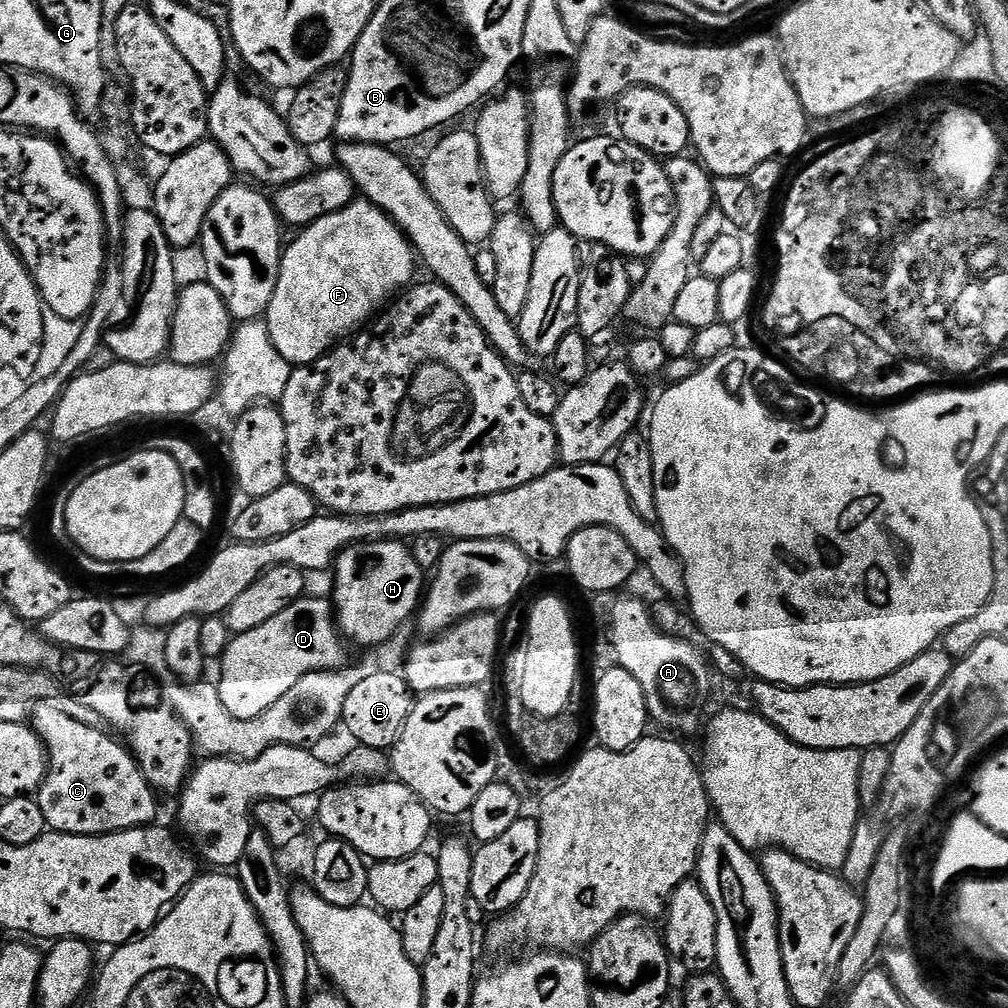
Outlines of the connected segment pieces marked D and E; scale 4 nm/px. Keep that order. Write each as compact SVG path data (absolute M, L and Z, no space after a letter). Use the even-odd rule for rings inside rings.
M305 595L282 610L282 614L274 614L270 622L262 622L262 626L254 626L254 630L233 635L218 664L218 687L222 705L234 718L257 718L304 674L334 671L349 663L349 645L336 626L333 605L324 600Z
M379 672L364 679L350 691L345 702L342 724L344 728L348 727L357 745L388 750L399 738L406 718L412 713L413 703L414 693L401 673Z

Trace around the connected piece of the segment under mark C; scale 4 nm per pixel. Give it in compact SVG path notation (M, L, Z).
M53 699L37 700L30 709L30 727L48 752L48 773L34 796L38 806L42 806L48 828L71 836L105 836L111 832L151 825L155 821L152 819L156 816L158 796L142 774L135 756L119 739L113 738L107 731L99 732L95 723L83 724L81 720L70 718L62 706L55 704Z

